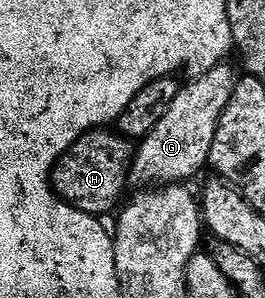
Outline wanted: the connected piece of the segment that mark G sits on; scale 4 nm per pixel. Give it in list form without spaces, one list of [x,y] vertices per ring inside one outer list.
[[[228,62],[220,63],[217,67],[212,67],[207,73],[198,75],[188,80],[182,86],[181,91],[171,101],[171,109],[163,113],[163,121],[147,133],[147,137],[136,144],[133,156],[133,166],[131,168],[132,182],[137,185],[181,185],[189,179],[202,166],[208,164],[211,145],[215,141],[215,133],[219,129],[219,121],[229,104],[229,98],[233,96],[233,90],[237,84],[238,72],[233,72],[229,68]]]

